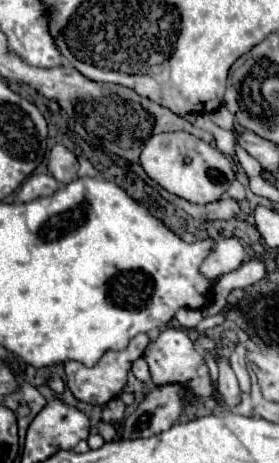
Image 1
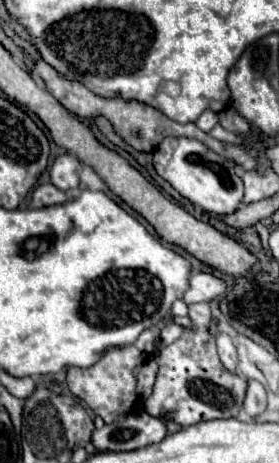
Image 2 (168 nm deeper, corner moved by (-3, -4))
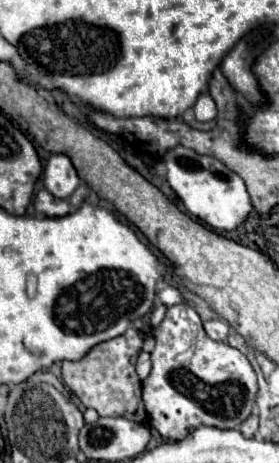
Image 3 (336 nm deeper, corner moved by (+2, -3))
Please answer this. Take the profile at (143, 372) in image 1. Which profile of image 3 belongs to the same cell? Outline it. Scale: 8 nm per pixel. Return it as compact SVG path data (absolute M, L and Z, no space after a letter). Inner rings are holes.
M142 351L140 357L138 357L138 361L136 361L136 373L138 373L138 377L144 381L150 375L150 369L152 369L152 365L150 365L150 353Z

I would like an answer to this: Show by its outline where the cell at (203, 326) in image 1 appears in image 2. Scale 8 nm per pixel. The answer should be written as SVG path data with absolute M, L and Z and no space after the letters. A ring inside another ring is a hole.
M169 323L160 331L159 341L162 345L169 345L171 341L178 339L183 333L184 328L180 325Z

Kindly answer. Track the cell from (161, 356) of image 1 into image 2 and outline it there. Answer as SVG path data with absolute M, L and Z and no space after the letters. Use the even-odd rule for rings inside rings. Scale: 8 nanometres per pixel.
M189 304L189 318L191 324L185 326L181 338L167 348L159 348L155 356L159 362L159 372L151 396L145 400L145 410L159 420L173 420L179 426L193 426L213 418L237 418L243 408L247 380L235 372L229 372L221 364L215 350L215 336L209 332L209 304Z

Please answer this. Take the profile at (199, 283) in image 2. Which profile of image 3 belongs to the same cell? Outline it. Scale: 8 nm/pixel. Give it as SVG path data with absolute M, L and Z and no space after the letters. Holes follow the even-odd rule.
M162 287L158 291L158 299L166 305L166 307L172 307L172 305L178 305L182 301L182 293L176 289L176 287Z

